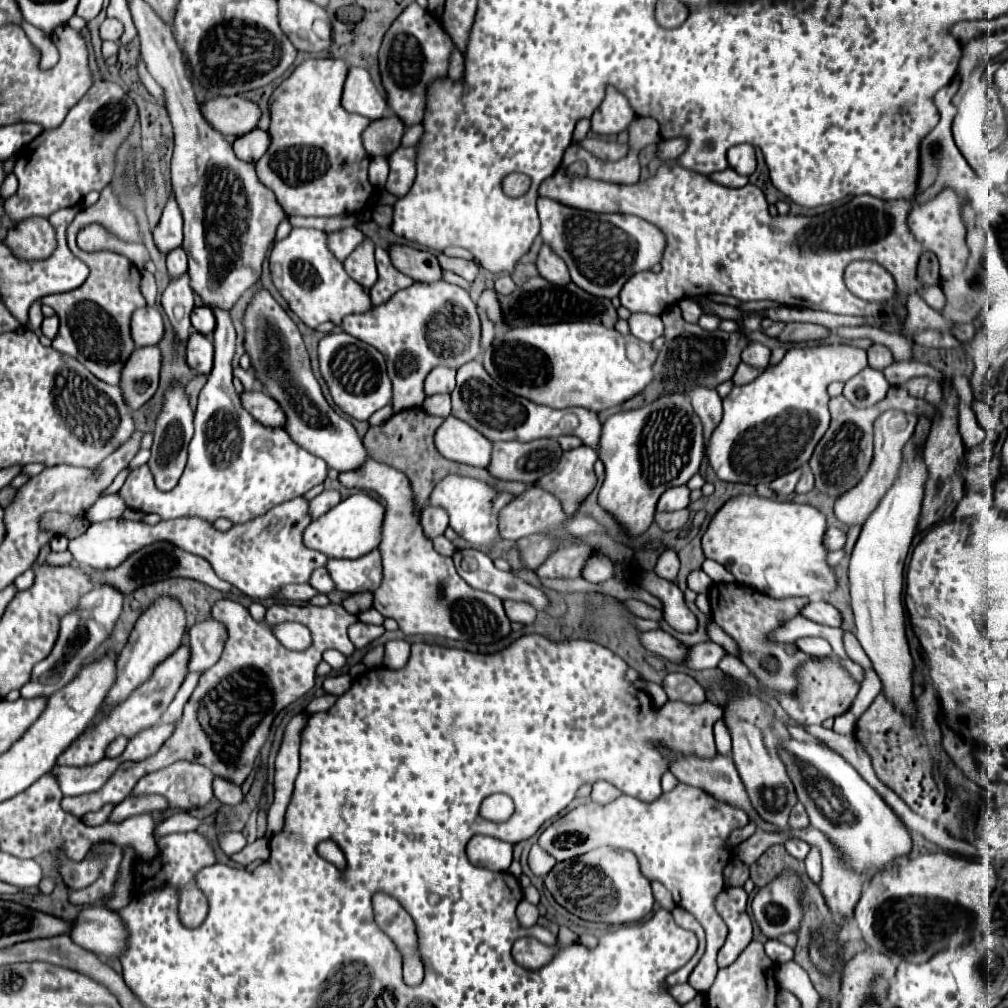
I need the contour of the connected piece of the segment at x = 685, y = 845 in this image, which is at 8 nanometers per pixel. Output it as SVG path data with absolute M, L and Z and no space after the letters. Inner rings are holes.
M678 783L672 791L662 793L660 799L656 799L654 803L644 803L630 795L620 795L616 801L606 805L598 805L594 801L588 801L586 805L578 805L564 817L556 819L550 827L546 827L538 839L538 845L544 851L548 851L556 861L574 859L578 855L584 855L586 851L592 851L604 845L632 851L640 861L642 875L650 881L660 881L672 893L672 899L678 905L671 912L675 923L688 931L694 931L700 941L698 943L700 947L690 959L690 965L684 965L672 975L668 975L666 985L672 987L688 981L696 991L706 993L714 983L718 967L732 965L738 959L740 951L746 949L746 945L752 941L752 921L746 913L748 895L742 887L726 887L722 891L724 863L720 863L720 857L730 833L734 829L744 827L746 823L748 823L748 815L742 809L730 803L718 801L716 797L712 797L710 793L698 787ZM716 895L720 895L718 913L722 915L724 921L714 909ZM698 923L706 931L704 957L702 957L702 929ZM726 933L728 933L728 939L726 939ZM716 955L718 955L718 967L716 967Z

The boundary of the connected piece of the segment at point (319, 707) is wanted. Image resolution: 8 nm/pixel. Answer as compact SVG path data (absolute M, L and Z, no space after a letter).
M322 695L322 697L318 697L318 699L312 699L310 703L308 703L308 707L306 707L306 713L320 713L320 711L326 711L326 709L330 709L334 703L336 703L336 695Z

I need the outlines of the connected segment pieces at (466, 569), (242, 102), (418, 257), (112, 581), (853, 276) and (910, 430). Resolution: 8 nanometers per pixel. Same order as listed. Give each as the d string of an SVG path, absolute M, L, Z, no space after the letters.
M458 549L458 553L454 555L454 563L456 563L458 575L460 575L470 587L474 587L474 589L492 593L492 595L500 597L502 601L504 601L504 599L524 601L524 603L532 605L536 611L542 611L542 613L548 611L548 607L550 607L550 599L548 599L548 595L544 593L544 589L526 583L524 579L516 577L512 571L500 571L500 569L496 569L494 563L492 563L492 559L490 559L486 553L478 551L478 549Z
M218 97L202 105L204 117L222 135L246 135L258 127L262 111L244 97Z
M392 245L390 257L398 271L410 275L414 281L442 281L442 267L434 253L420 251L408 245Z
M158 541L158 543L152 543L152 545L146 545L142 547L140 551L136 551L134 555L130 555L124 563L120 563L116 569L106 569L106 571L94 571L94 567L82 567L78 565L82 571L86 571L94 583L106 583L110 587L114 587L116 591L120 591L122 595L130 595L134 593L138 587L144 587L148 583L154 583L154 581L160 581L160 579L172 579L172 577L186 577L186 579L196 579L200 583L206 583L218 591L224 591L224 593L230 593L232 591L232 585L222 581L220 577L216 579L216 573L212 569L212 565L202 559L202 557L196 557L192 553L186 553L182 551L180 547L172 547L172 543L166 543L166 541Z
M852 261L844 273L846 287L860 299L886 301L896 293L892 275L872 261Z
M884 411L876 419L876 423L874 423L874 455L872 455L870 467L868 467L864 479L858 481L856 487L852 487L850 491L842 493L836 499L834 513L842 523L846 523L848 527L854 525L854 523L860 525L862 521L866 521L866 515L870 515L874 511L874 507L882 499L884 491L888 491L888 487L892 485L892 481L898 473L898 465L900 465L900 459L902 459L902 447L914 435L916 421L918 419L916 419L914 413L904 413L904 411Z

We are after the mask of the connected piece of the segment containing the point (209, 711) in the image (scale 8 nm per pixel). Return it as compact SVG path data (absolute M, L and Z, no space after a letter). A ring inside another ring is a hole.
M222 599L212 607L212 619L220 621L226 631L228 639L224 645L224 653L220 661L202 673L192 697L184 707L184 715L176 725L174 733L166 743L160 747L158 753L130 763L124 761L116 773L108 779L108 783L88 795L80 797L64 797L62 807L70 813L82 817L88 811L100 811L108 803L116 803L128 797L130 789L142 779L144 775L164 769L176 761L194 761L208 767L216 777L228 779L236 785L242 785L244 779L250 775L254 761L270 735L270 727L274 717L298 697L306 695L314 687L316 667L322 661L322 653L328 649L336 649L350 657L356 647L348 639L348 627L358 621L356 615L344 611L342 605L330 603L326 607L314 605L294 605L278 601L268 607L264 621L252 619L250 611L236 601ZM280 623L302 623L312 633L312 645L304 651L290 651L282 647L282 643L274 635L274 627Z

